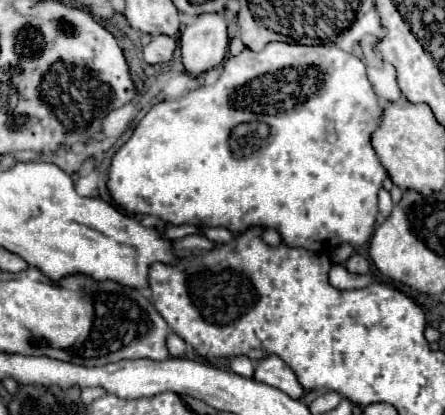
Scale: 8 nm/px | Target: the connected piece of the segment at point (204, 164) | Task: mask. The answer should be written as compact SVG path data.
M269 43L269 45L267 45L265 49L261 49L261 51L243 49L239 55L225 59L225 63L223 63L223 73L221 73L221 77L217 79L217 83L213 83L213 85L209 85L209 87L199 87L199 89L187 93L187 95L181 97L181 99L161 101L161 103L153 105L151 111L149 111L149 113L139 121L139 125L135 127L131 139L115 153L115 157L113 157L113 161L111 161L109 183L107 183L107 185L109 185L111 197L113 197L123 209L127 209L129 213L155 215L155 217L161 217L165 223L171 223L171 225L185 225L185 223L189 223L189 225L199 225L199 227L225 227L225 229L229 229L233 235L239 235L241 231L245 231L245 229L251 227L251 225L263 225L263 227L273 227L273 229L277 229L279 235L281 235L281 239L283 239L283 243L285 243L287 247L301 247L301 249L307 249L307 251L331 251L331 249L339 247L341 243L363 245L363 243L369 241L369 237L371 237L371 233L373 233L375 219L377 219L377 193L379 193L379 189L383 187L383 181L387 179L387 169L381 165L381 161L379 161L379 157L377 157L377 153L375 153L375 149L373 149L373 145L371 145L371 135L373 135L373 131L381 125L381 121L383 121L383 109L381 109L379 99L377 99L377 95L375 95L375 89L373 89L373 85L371 85L371 81L369 81L369 77L367 77L367 67L365 67L365 63L363 63L361 59L357 59L355 55L345 53L345 51L339 49L337 45L329 43L329 45L311 45L311 47L309 47L309 45L291 45L291 43Z

